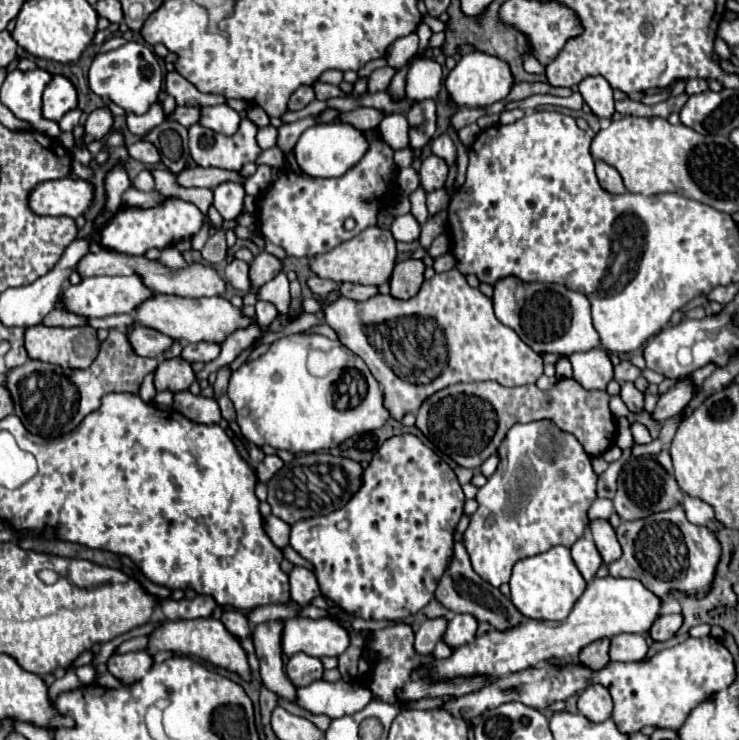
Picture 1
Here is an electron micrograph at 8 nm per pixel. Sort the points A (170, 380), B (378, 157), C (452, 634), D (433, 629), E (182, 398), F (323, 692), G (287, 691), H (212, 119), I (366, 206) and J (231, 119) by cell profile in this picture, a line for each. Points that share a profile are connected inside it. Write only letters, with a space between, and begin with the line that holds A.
A
B I
C
D
E
F
G
H J

